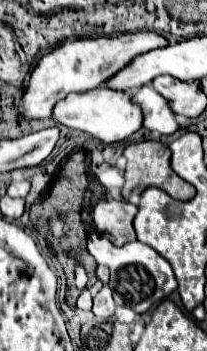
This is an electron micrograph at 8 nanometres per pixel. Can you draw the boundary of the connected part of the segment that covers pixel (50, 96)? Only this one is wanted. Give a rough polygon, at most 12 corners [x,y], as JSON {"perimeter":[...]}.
{"perimeter":[[147,30],[79,38],[45,54],[19,104],[49,118],[71,92],[99,88],[169,40]]}

